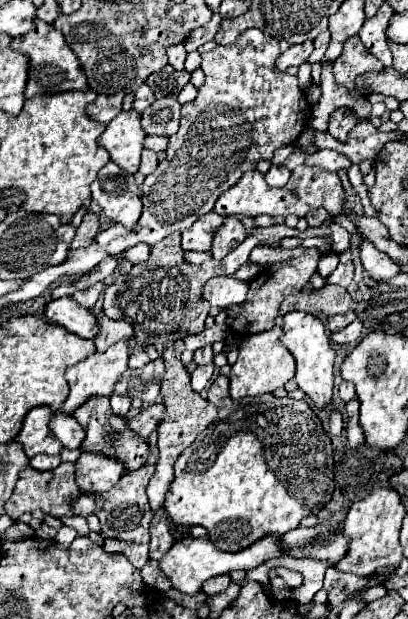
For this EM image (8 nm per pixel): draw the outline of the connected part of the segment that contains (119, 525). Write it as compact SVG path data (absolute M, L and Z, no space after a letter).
M145 464L141 470L133 470L133 474L125 474L109 492L103 492L101 496L81 496L77 502L73 502L73 514L85 516L85 502L93 502L93 508L97 508L97 516L101 520L101 536L103 538L117 538L133 544L147 544L149 542L149 526L153 512L149 508L147 500L147 484L155 472L155 466Z

